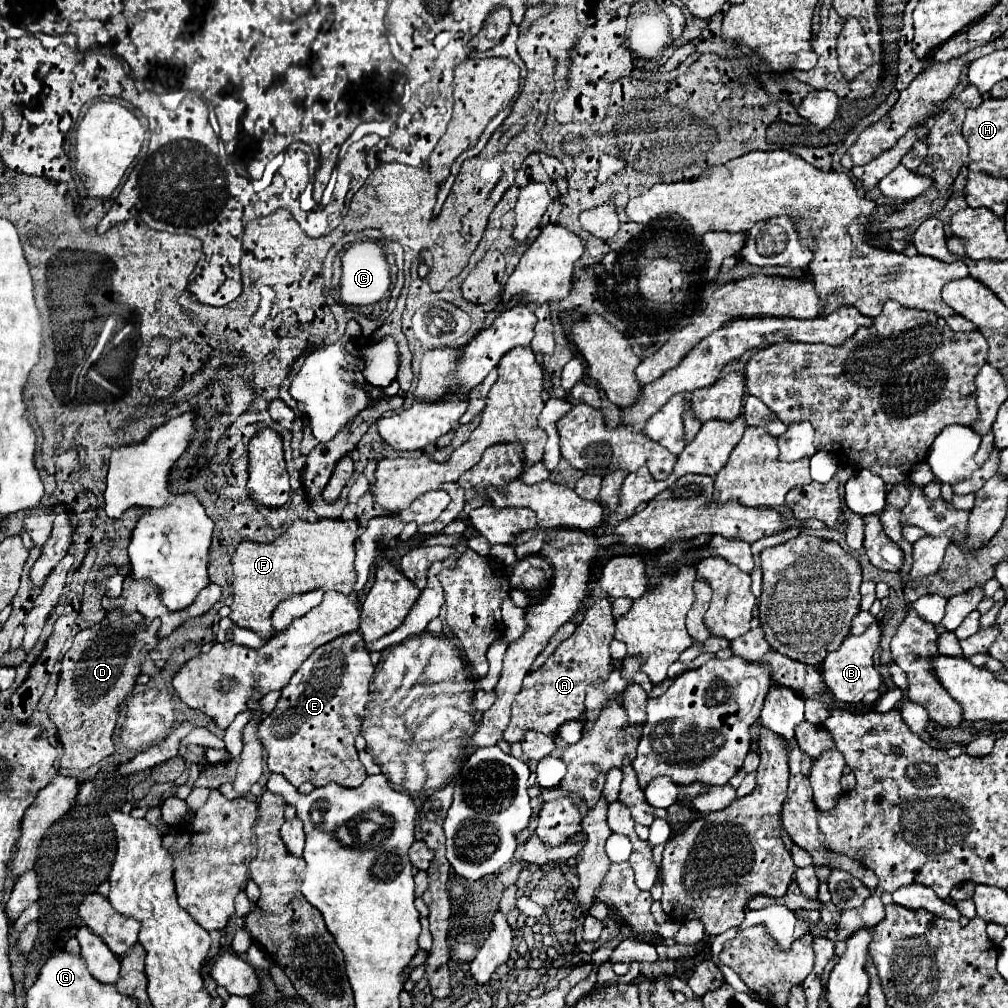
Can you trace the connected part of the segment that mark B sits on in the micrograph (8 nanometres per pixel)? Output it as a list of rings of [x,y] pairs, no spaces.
[[[875,623],[867,627],[867,631],[859,637],[849,635],[839,651],[827,655],[827,659],[821,665],[821,675],[823,675],[823,683],[827,685],[827,689],[833,693],[837,701],[859,703],[865,697],[865,693],[881,689],[881,677],[873,667],[873,651],[877,649],[879,639],[881,639],[881,625]]]

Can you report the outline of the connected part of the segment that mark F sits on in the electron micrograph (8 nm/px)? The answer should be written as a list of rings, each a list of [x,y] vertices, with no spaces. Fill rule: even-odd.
[[[297,519],[277,543],[241,541],[231,563],[235,571],[231,619],[237,627],[251,629],[263,639],[271,637],[271,613],[289,595],[301,595],[313,589],[333,589],[349,595],[353,591],[355,542],[359,536],[355,520],[317,519],[315,523]],[[299,525],[305,525],[303,529]]]

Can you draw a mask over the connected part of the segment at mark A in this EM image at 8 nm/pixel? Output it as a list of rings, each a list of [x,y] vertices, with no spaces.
[[[607,599],[595,601],[595,605],[585,611],[583,623],[577,627],[575,635],[565,639],[555,653],[545,661],[545,665],[533,673],[529,673],[523,681],[521,693],[513,701],[511,723],[503,733],[507,743],[521,741],[521,733],[537,731],[553,735],[565,721],[579,719],[585,711],[583,701],[589,685],[597,685],[605,681],[609,673],[615,669],[609,645],[613,641],[615,621],[611,615],[611,605]]]

